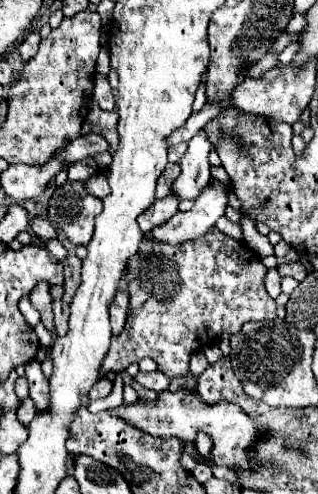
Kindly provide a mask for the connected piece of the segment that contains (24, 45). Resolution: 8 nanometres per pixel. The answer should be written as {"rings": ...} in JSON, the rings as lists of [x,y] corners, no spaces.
{"rings":[[[29,32],[29,34],[25,36],[25,40],[17,46],[17,52],[19,52],[21,60],[29,60],[29,58],[33,58],[33,56],[37,54],[39,40],[41,40],[41,36],[39,36],[37,32]]]}

